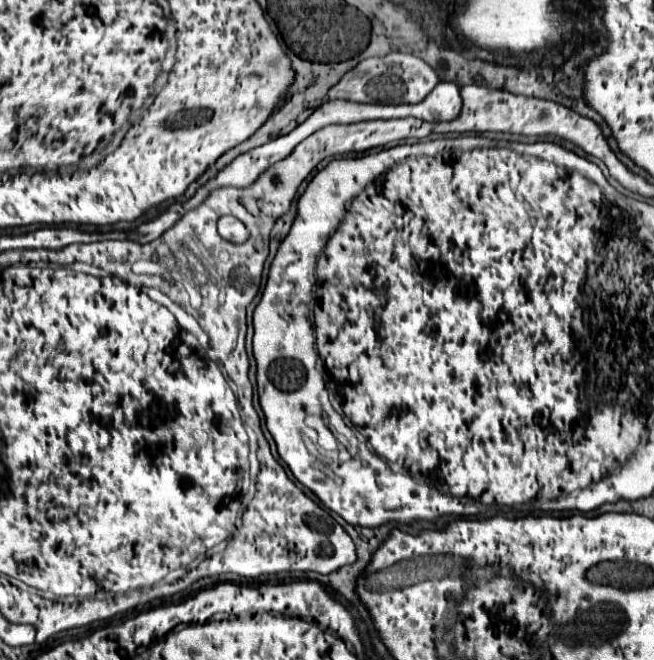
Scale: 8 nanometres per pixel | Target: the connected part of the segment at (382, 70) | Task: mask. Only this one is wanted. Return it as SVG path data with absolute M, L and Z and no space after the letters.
M392 52L382 58L362 60L358 66L346 72L334 88L330 88L328 96L352 102L374 102L374 104L418 104L432 92L432 88L438 82L440 82L438 74L422 58L404 52Z

